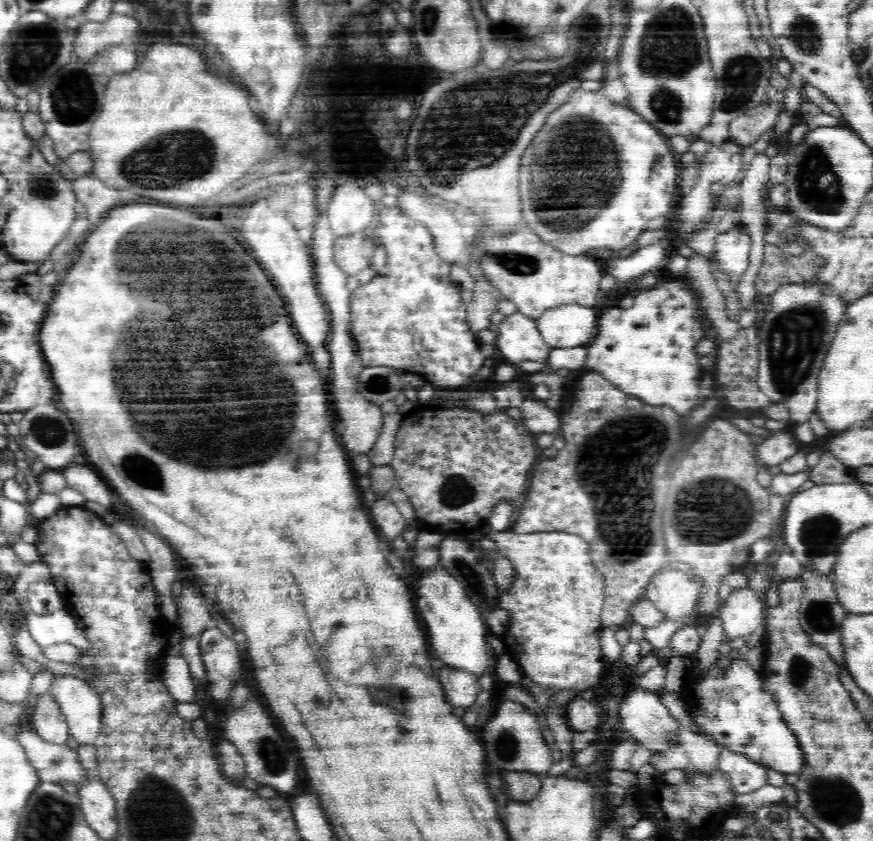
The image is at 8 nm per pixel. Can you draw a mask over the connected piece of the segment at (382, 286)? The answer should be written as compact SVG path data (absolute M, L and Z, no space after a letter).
M400 207L379 208L375 228L374 236L386 250L386 266L370 284L358 288L350 296L352 336L358 344L356 347L358 355L362 357L362 363L366 367L390 366L402 372L416 373L436 389L456 389L464 384L470 384L474 381L472 376L489 362L480 353L481 343L478 337L466 324L467 303L462 301L461 288L456 288L452 284L451 263L438 256L430 231L404 214Z

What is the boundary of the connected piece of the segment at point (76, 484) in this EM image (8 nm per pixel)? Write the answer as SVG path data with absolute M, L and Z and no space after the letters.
M70 466L60 473L66 479L66 487L73 488L78 491L86 501L102 504L107 510L110 508L110 502L114 498L114 494L110 492L110 488L100 480L100 474L94 472L88 466Z

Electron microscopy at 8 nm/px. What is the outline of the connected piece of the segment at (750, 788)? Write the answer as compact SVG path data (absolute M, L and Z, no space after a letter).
M721 750L719 755L719 770L724 771L737 794L750 794L764 784L768 784L767 767L756 764L746 755Z

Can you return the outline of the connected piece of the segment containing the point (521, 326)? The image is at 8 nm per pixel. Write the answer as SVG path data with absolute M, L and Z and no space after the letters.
M519 312L505 316L497 326L496 347L511 364L523 360L543 362L553 350L544 342L537 321Z

